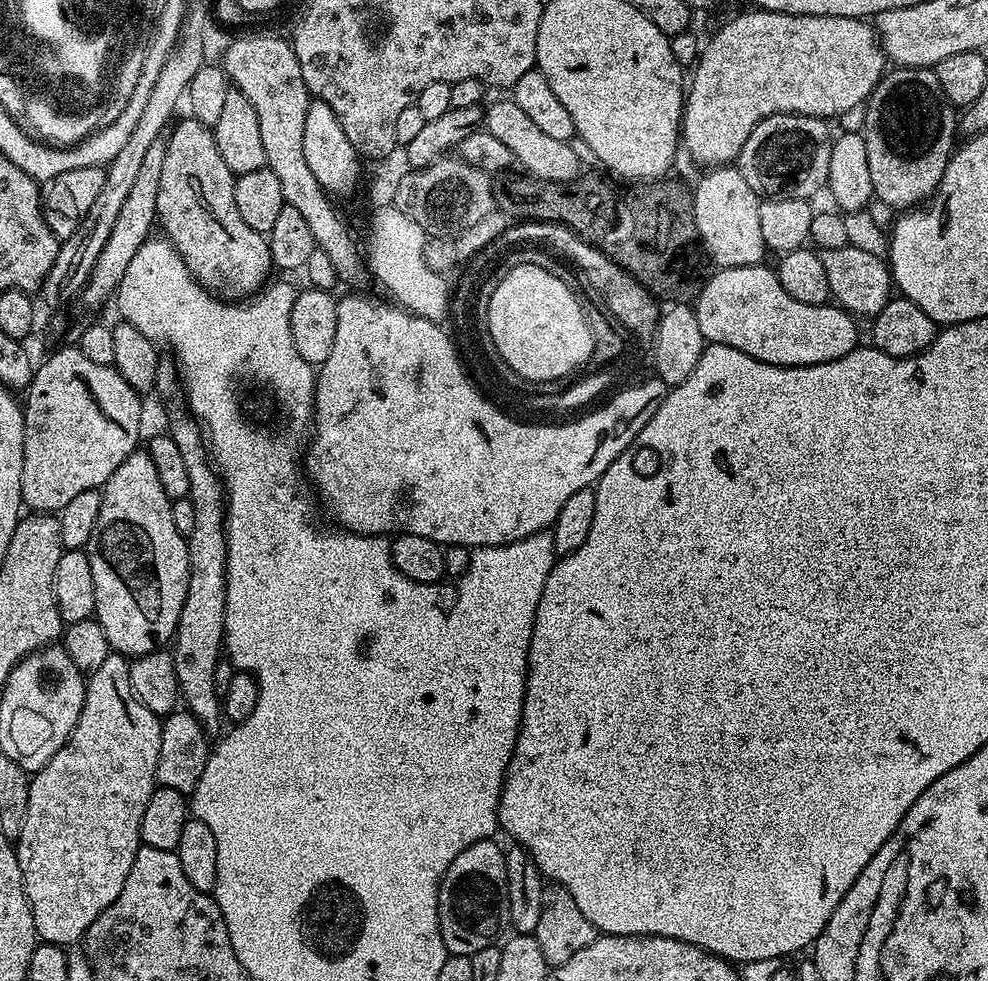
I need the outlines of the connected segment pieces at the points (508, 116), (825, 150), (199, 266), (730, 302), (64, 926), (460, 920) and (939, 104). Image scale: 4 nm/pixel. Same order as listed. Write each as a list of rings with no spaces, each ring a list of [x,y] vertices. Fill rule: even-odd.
[[[504,98],[485,109],[484,126],[498,142],[505,143],[515,163],[529,175],[546,181],[568,181],[575,180],[581,173],[580,160],[573,145],[569,141],[548,137],[511,98]]]
[[[779,112],[758,122],[738,157],[740,173],[742,178],[746,178],[750,190],[770,200],[808,200],[819,188],[823,189],[828,182],[834,139],[833,133],[828,133],[824,124],[827,123],[821,117],[795,116],[792,112]]]
[[[185,118],[172,134],[167,137],[168,149],[166,150],[166,158],[162,167],[161,189],[158,190],[157,212],[158,224],[164,227],[163,235],[167,237],[177,254],[186,262],[186,266],[192,277],[195,278],[197,284],[201,284],[213,296],[225,302],[244,302],[249,298],[255,297],[269,283],[268,275],[274,272],[272,263],[272,255],[268,249],[268,241],[265,233],[250,230],[250,226],[246,226],[246,222],[242,222],[242,214],[238,214],[238,206],[234,206],[234,186],[236,185],[236,176],[228,169],[226,162],[222,162],[222,154],[218,154],[216,149],[216,138],[213,129],[207,124],[198,122],[191,118]]]
[[[759,264],[750,267],[717,269],[709,277],[706,286],[694,302],[698,324],[707,343],[734,346],[735,349],[742,350],[743,353],[759,361],[784,367],[836,361],[859,345],[858,330],[854,324],[856,322],[849,313],[832,304],[810,304],[791,298],[790,294],[782,288],[775,271],[765,266]],[[812,312],[820,312],[820,328],[824,328],[824,332],[812,332],[812,324],[808,324],[808,316],[812,316]]]
[[[110,654],[98,670],[87,677],[84,689],[84,705],[82,714],[74,726],[74,730],[68,736],[68,741],[41,766],[28,782],[28,805],[26,806],[26,822],[22,822],[22,834],[14,841],[18,866],[22,870],[24,879],[24,893],[28,899],[28,905],[34,918],[36,935],[45,944],[59,944],[72,946],[81,939],[92,923],[97,920],[122,894],[122,886],[126,886],[126,874],[130,874],[130,866],[134,866],[136,851],[141,848],[140,827],[142,826],[142,814],[146,810],[146,802],[150,802],[152,789],[157,787],[156,767],[158,766],[158,750],[162,746],[162,734],[160,726],[161,717],[155,716],[134,694],[130,686],[130,674],[128,673],[129,661],[119,654]]]
[[[495,839],[479,840],[458,858],[446,870],[446,874],[440,882],[438,894],[438,914],[440,915],[440,933],[444,939],[445,949],[454,956],[472,956],[478,950],[493,947],[496,935],[500,927],[505,927],[508,918],[508,883],[506,882],[506,862],[504,861],[505,849],[495,844]]]
[[[896,66],[885,71],[876,83],[876,89],[868,97],[863,112],[862,135],[866,142],[866,162],[870,166],[873,197],[877,201],[888,200],[892,208],[912,210],[921,202],[935,196],[936,188],[942,182],[946,166],[958,144],[958,139],[956,140],[958,112],[944,96],[935,71],[932,68],[905,68],[903,66]]]

